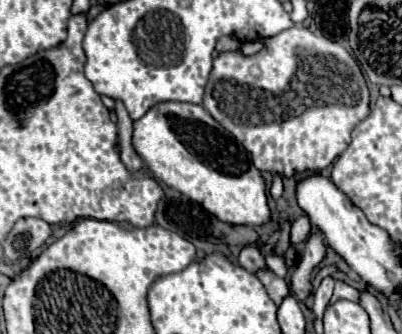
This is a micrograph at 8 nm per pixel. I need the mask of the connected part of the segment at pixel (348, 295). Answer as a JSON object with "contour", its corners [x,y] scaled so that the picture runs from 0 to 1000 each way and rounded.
{"contour":[[[838,838],[833,847],[828,883],[818,910],[838,904],[843,895],[861,895],[878,904],[893,904],[893,871],[853,841]]]}

